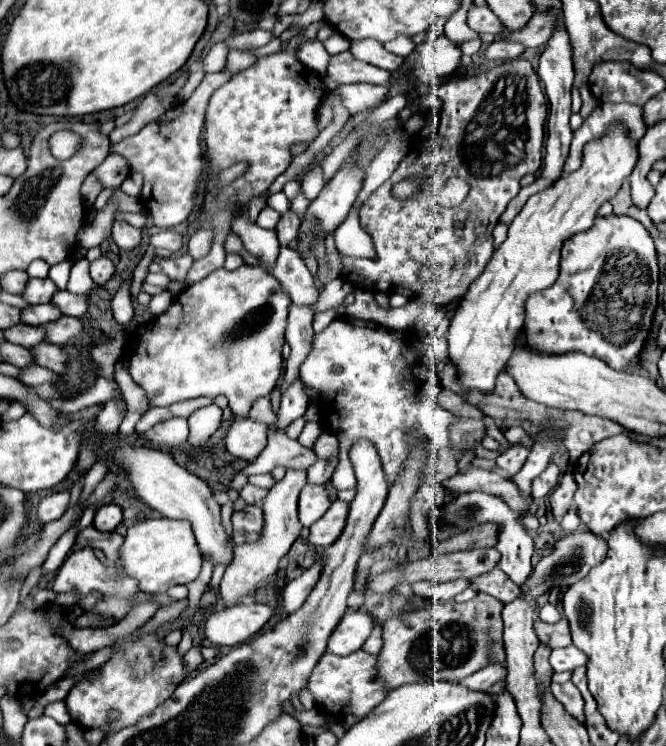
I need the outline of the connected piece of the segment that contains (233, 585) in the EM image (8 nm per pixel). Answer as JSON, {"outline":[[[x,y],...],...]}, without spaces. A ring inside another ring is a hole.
{"outline":[[[286,470],[286,476],[270,488],[262,506],[266,524],[264,524],[260,542],[236,546],[234,560],[224,572],[224,578],[220,584],[220,596],[226,608],[232,604],[238,604],[244,596],[254,594],[270,576],[276,574],[280,562],[284,560],[284,556],[288,554],[290,546],[294,544],[294,540],[300,536],[300,530],[302,530],[298,522],[298,496],[304,486],[306,486],[306,470]]]}

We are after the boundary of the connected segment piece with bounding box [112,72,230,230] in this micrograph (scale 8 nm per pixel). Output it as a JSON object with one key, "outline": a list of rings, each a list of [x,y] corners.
{"outline":[[[226,72],[206,74],[200,86],[186,102],[180,102],[174,108],[166,110],[158,120],[146,124],[138,134],[128,136],[118,144],[112,144],[112,152],[122,154],[128,160],[130,168],[144,176],[140,202],[146,206],[148,214],[152,216],[154,226],[162,230],[182,224],[194,208],[192,198],[196,194],[198,180],[204,172],[200,136],[202,136],[206,102],[214,94],[214,90],[218,90],[228,80],[230,74]]]}

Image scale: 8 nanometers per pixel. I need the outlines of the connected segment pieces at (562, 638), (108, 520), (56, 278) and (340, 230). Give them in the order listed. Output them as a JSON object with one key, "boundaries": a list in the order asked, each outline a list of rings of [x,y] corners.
{"boundaries":[[[[536,618],[536,634],[538,634],[540,642],[546,642],[552,648],[572,644],[572,634],[568,630],[566,618],[560,618],[560,622],[554,622],[554,624],[546,624],[546,622]]],[[[102,504],[96,508],[94,528],[100,532],[112,532],[122,522],[122,508],[118,504]]],[[[60,262],[60,264],[56,264],[56,266],[50,266],[48,278],[50,278],[52,282],[56,282],[58,290],[66,290],[70,268],[72,268],[72,262]]],[[[352,208],[348,218],[336,228],[336,248],[348,256],[374,256],[372,238],[360,228],[358,212]]]]}

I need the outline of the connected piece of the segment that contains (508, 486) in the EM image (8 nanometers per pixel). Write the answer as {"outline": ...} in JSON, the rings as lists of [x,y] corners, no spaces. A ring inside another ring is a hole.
{"outline":[[[468,468],[466,472],[458,472],[454,478],[448,478],[442,482],[442,486],[452,494],[464,494],[464,492],[486,492],[498,498],[504,498],[512,510],[530,510],[534,504],[534,498],[530,494],[520,494],[516,490],[516,484],[498,472],[482,470],[482,468]]]}

